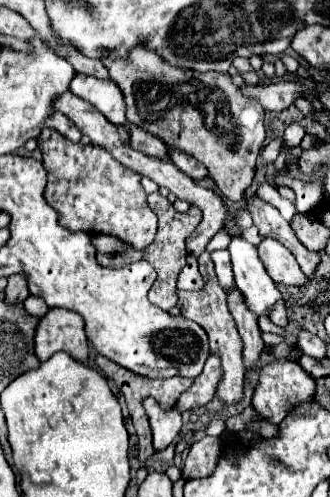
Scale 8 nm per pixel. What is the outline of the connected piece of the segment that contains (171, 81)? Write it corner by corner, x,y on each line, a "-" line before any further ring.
144,46
132,50
128,60
102,60
102,64
122,90
130,124
156,134
168,146
176,146
200,160
224,198
234,202
244,198
266,136
262,106
242,98
240,88
232,84
228,74
178,70

